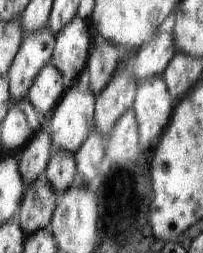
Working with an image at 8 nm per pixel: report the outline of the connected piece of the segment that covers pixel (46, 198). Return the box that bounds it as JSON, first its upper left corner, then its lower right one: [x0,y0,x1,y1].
[18,169,59,235]

